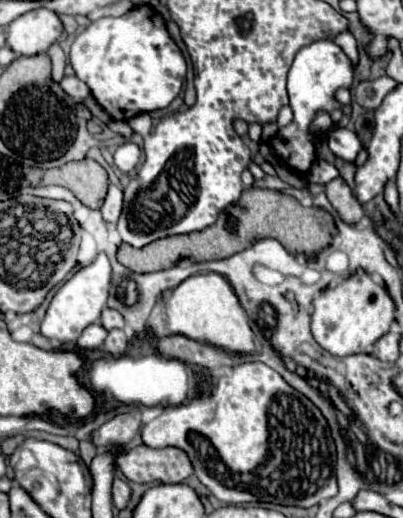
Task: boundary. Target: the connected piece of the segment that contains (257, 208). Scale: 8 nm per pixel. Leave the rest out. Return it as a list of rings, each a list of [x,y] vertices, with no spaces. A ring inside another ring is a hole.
[[[250,186],[248,190],[242,190],[238,206],[228,206],[218,216],[218,222],[214,226],[208,226],[206,230],[200,230],[198,234],[178,234],[178,238],[166,238],[164,242],[150,242],[150,246],[142,246],[142,250],[134,250],[134,246],[126,246],[122,242],[118,246],[118,262],[122,262],[132,272],[156,272],[174,266],[178,260],[192,260],[192,262],[204,262],[204,260],[218,260],[228,258],[236,252],[242,252],[248,248],[254,240],[260,238],[276,238],[288,252],[292,254],[304,254],[304,256],[316,256],[322,248],[326,248],[332,242],[332,234],[328,232],[326,224],[328,216],[322,208],[306,208],[296,198],[282,194],[278,190],[264,190]]]

